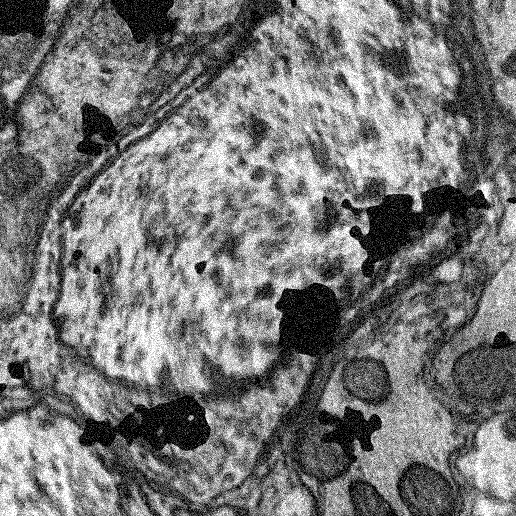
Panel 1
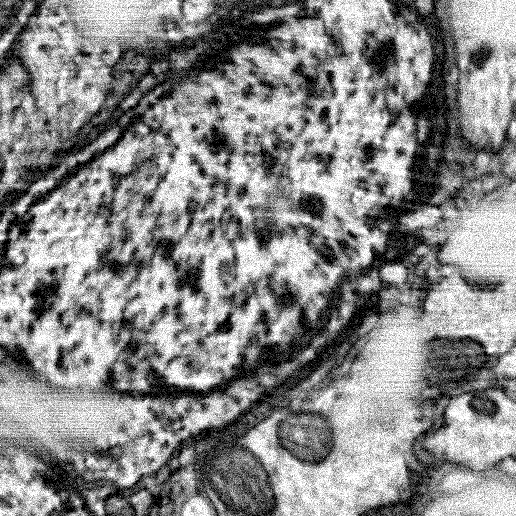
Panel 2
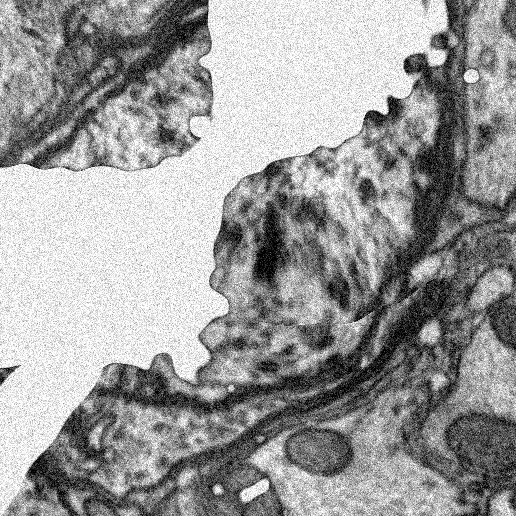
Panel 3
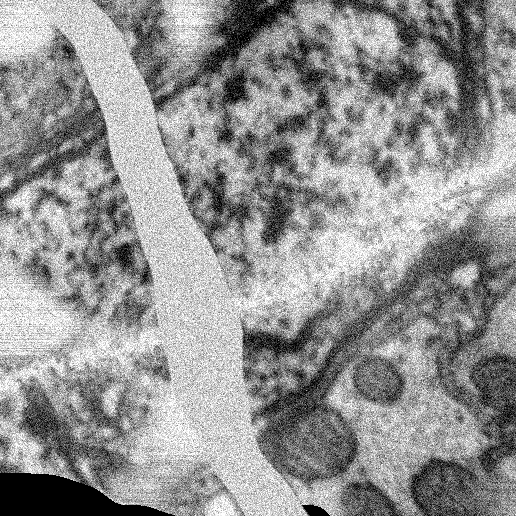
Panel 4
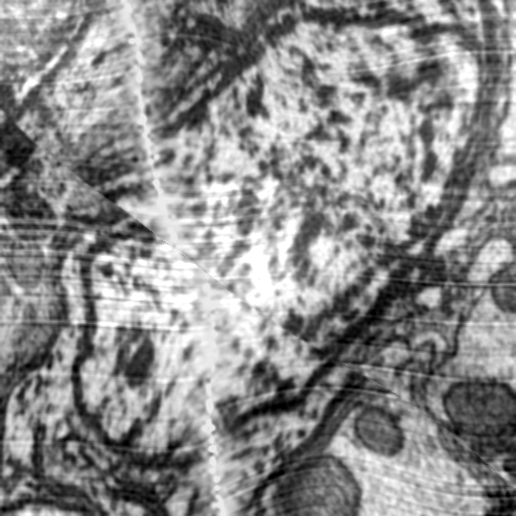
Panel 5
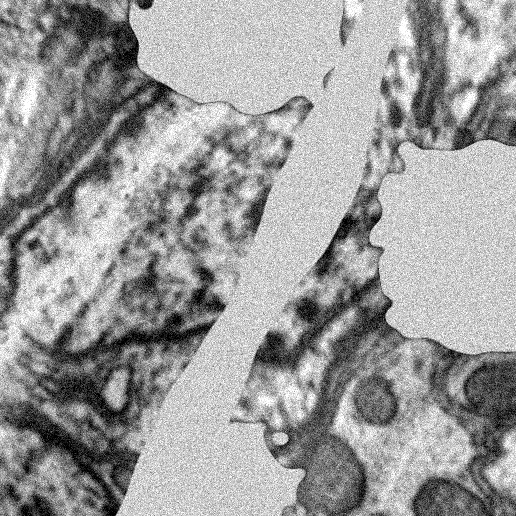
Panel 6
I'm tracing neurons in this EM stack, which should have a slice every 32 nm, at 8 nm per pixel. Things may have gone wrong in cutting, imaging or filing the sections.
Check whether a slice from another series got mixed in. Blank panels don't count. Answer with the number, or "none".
none

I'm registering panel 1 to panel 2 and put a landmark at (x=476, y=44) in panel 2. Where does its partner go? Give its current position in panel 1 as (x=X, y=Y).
(x=507, y=57)

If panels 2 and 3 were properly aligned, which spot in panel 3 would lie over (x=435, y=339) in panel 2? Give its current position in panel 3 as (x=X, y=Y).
(x=473, y=414)

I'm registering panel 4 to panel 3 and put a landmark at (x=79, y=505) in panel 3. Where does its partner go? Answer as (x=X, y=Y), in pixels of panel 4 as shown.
(x=91, y=471)

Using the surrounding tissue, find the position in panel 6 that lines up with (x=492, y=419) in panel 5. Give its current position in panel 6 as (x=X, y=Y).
(x=513, y=393)

